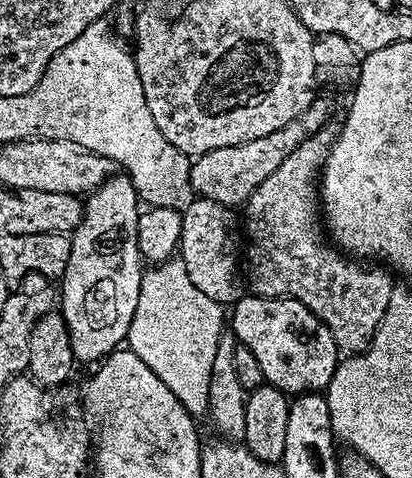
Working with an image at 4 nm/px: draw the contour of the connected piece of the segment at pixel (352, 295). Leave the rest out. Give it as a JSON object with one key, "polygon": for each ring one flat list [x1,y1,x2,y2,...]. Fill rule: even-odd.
{"polygon":[[324,129,303,141,244,202,243,271,246,276,249,274,247,287,252,294,262,295,265,299,298,299,307,305,307,309,311,309,311,313,315,313,315,317,319,317,319,321,323,321,323,325,327,325,327,329,331,329,338,352,359,355,369,348,369,342,375,337,377,327,383,321,383,313,391,301,395,283,392,279,394,276,384,266,366,265,342,253,336,246,330,245,323,234,319,180,334,138,332,130]]}

